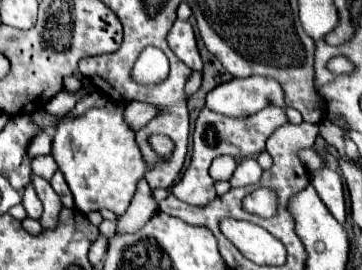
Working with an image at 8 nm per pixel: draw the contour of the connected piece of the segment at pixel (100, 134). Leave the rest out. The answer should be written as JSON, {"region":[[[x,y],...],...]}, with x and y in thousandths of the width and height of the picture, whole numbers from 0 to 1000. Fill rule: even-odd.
{"region":[[[301,389],[279,404],[246,404],[224,433],[169,448],[157,500],[146,507],[141,574],[180,648],[180,670],[207,730],[207,759],[229,781],[301,774],[323,804],[340,796],[373,722],[378,670],[417,626],[373,522],[373,493],[340,448],[340,389]]]}

